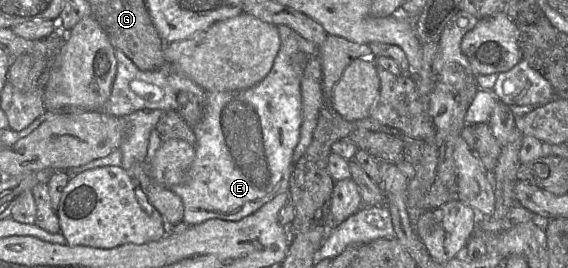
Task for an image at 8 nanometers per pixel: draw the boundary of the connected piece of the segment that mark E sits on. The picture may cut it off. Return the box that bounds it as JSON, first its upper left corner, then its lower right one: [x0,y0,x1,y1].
[170,25,309,226]

